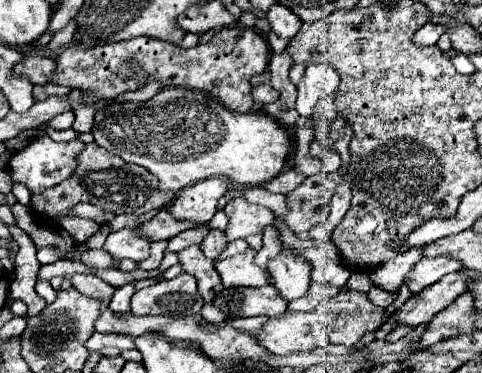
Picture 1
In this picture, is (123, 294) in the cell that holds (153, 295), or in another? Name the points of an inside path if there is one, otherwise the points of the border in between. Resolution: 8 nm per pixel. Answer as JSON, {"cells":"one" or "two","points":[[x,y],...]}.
{"cells":"two","points":[[131,313],[131,299],[133,298],[133,295],[142,288],[147,288],[148,286],[154,285],[155,283],[157,283],[158,280]]}

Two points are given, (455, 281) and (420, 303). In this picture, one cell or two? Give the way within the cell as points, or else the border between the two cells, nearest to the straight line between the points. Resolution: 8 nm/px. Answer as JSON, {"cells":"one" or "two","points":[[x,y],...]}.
{"cells":"one","points":[[439,303]]}

